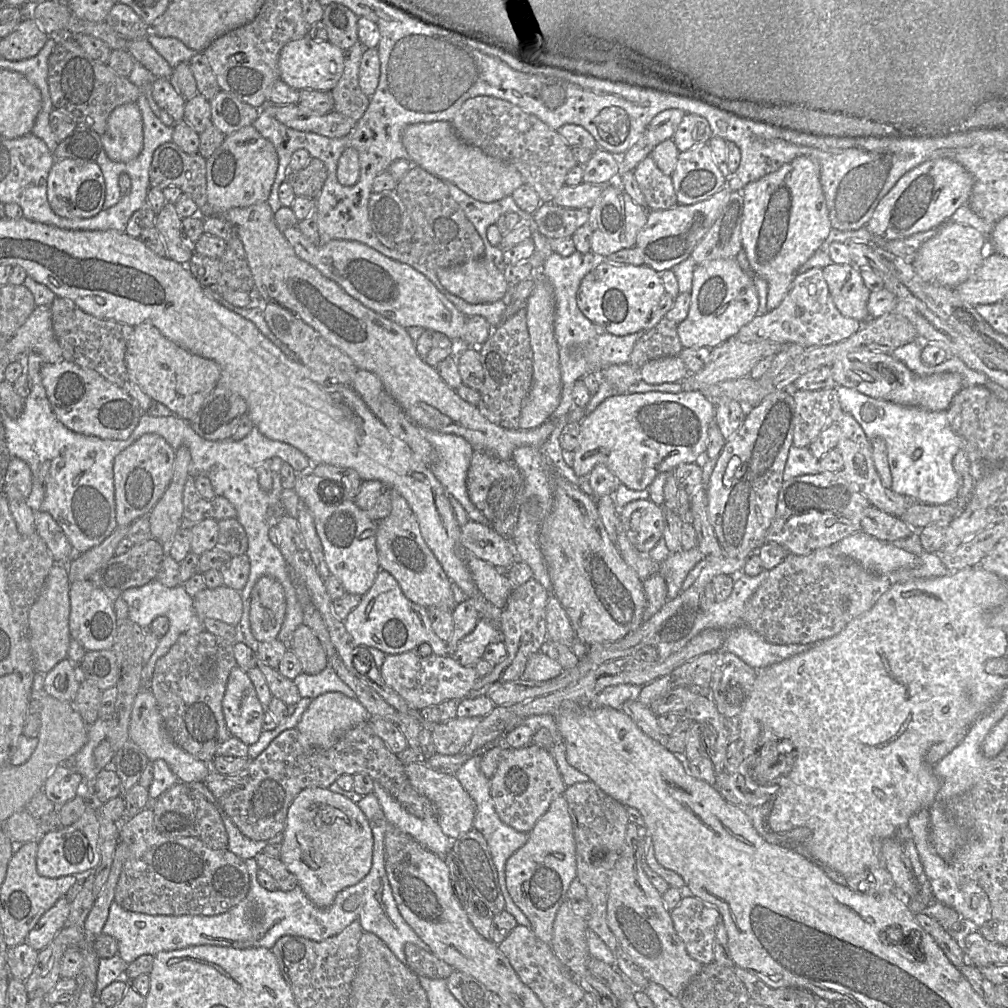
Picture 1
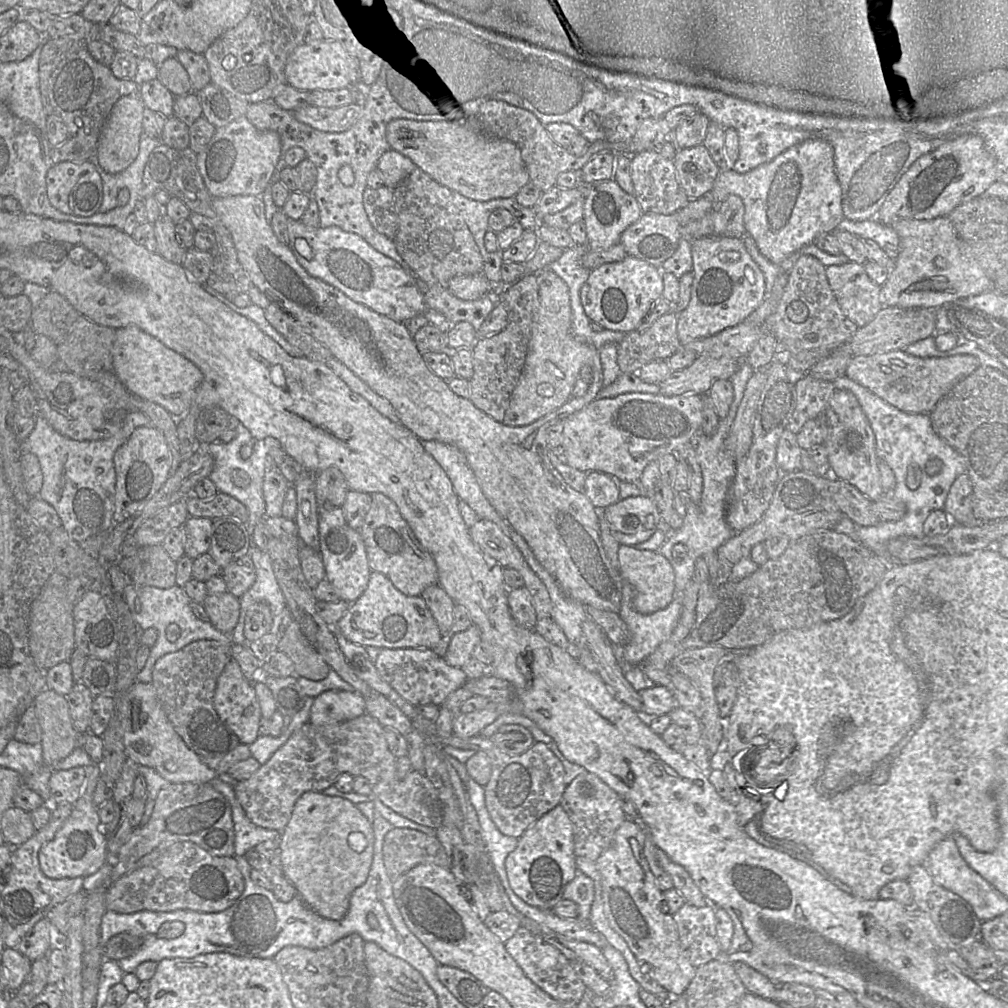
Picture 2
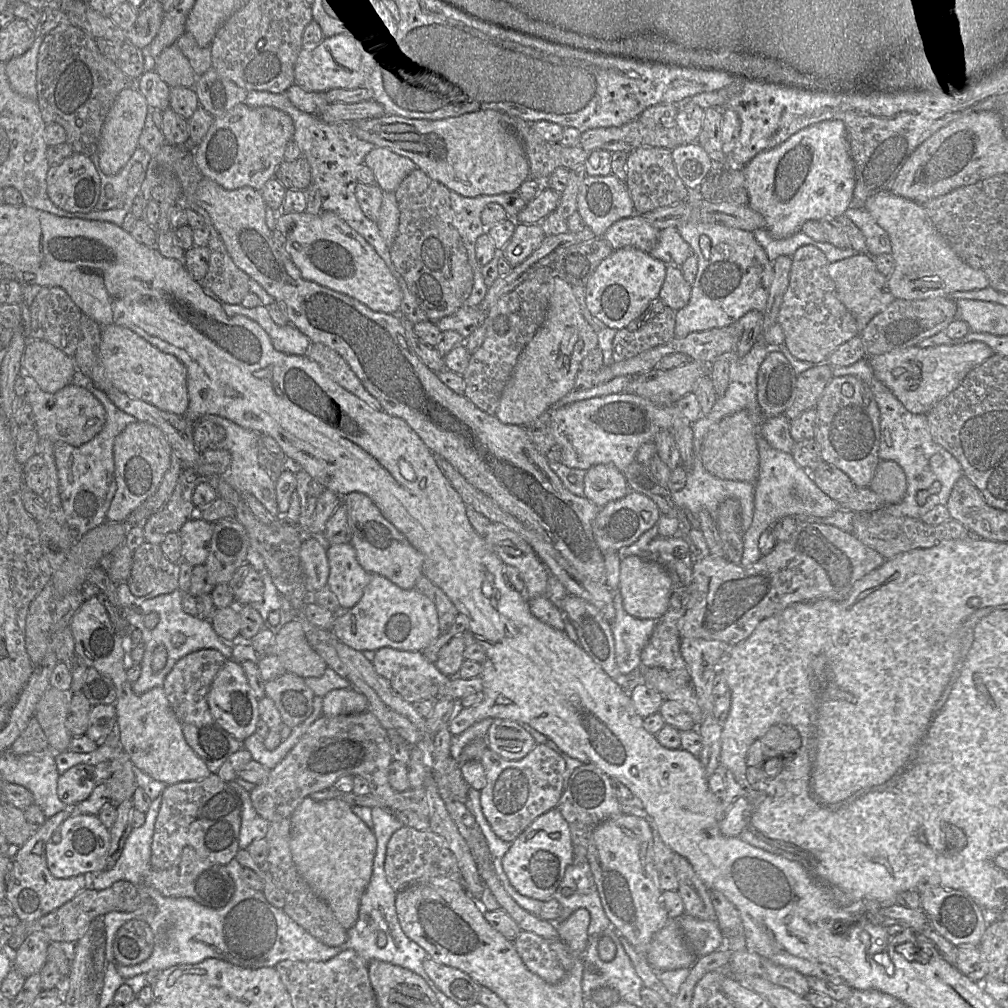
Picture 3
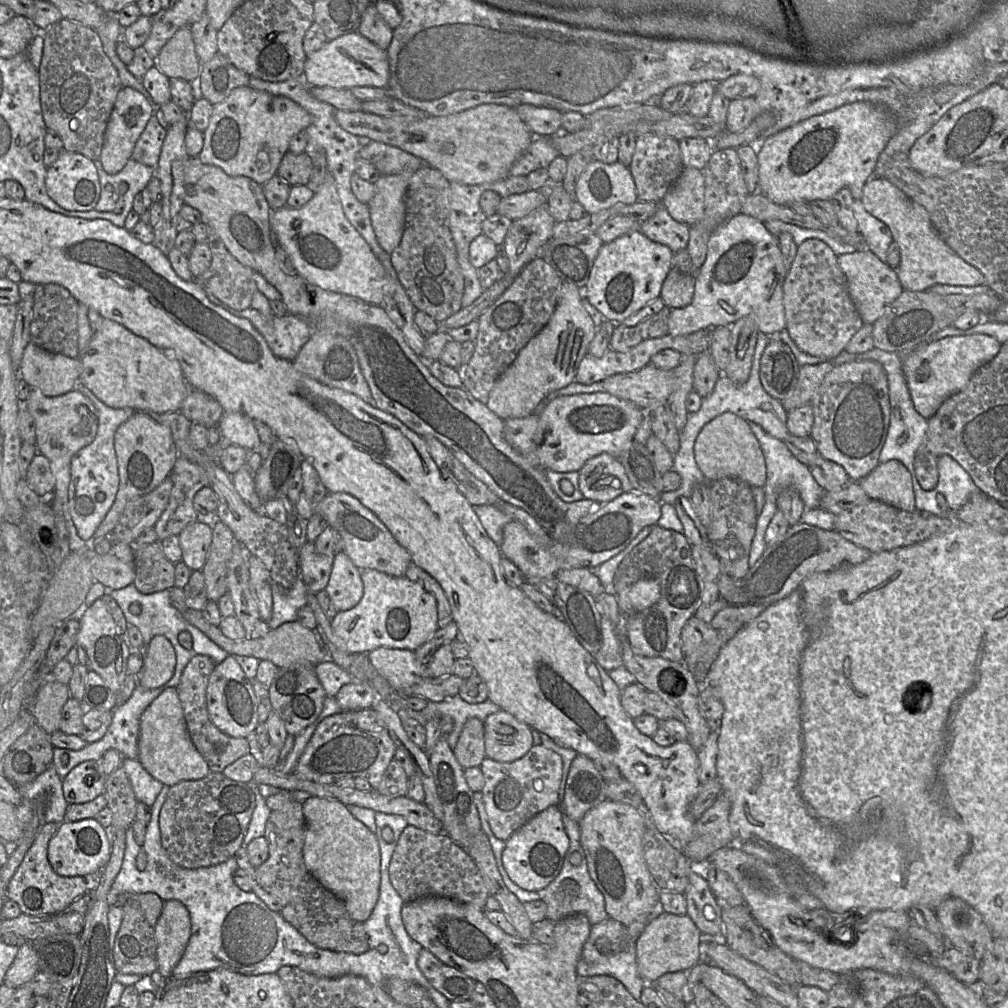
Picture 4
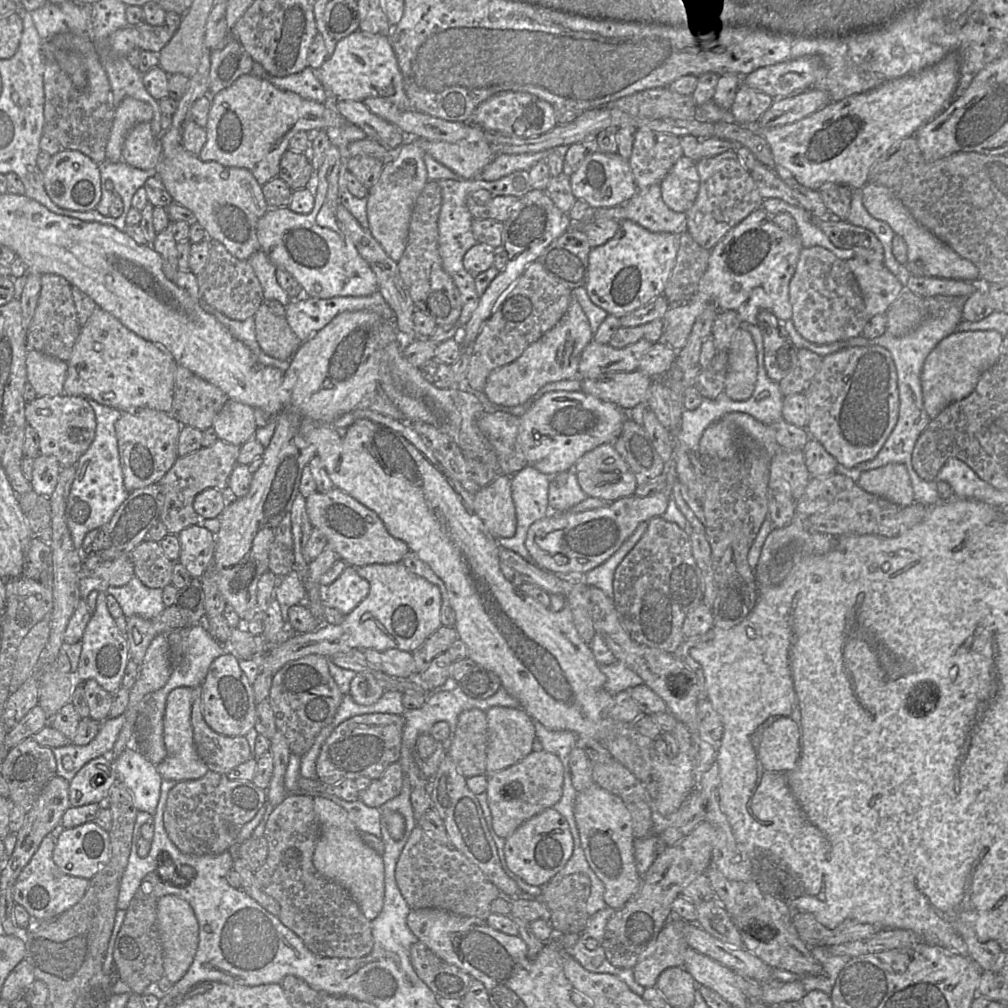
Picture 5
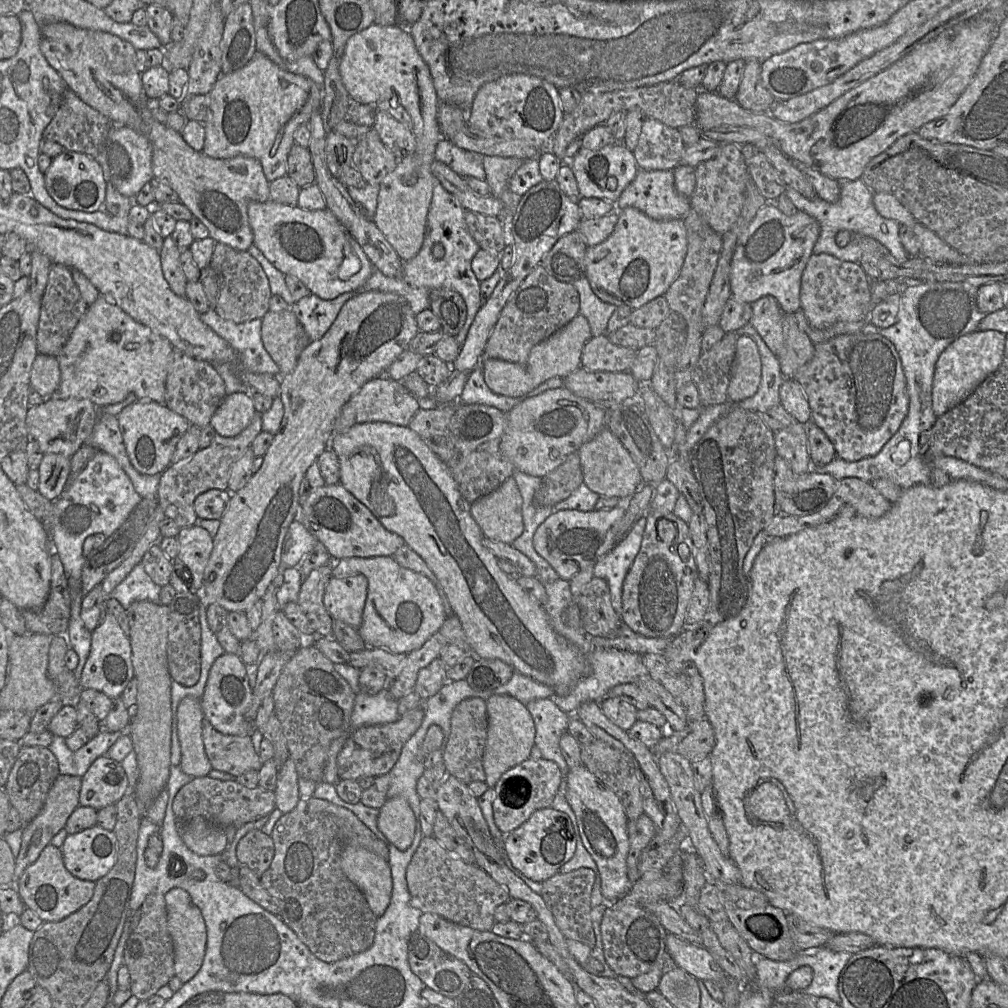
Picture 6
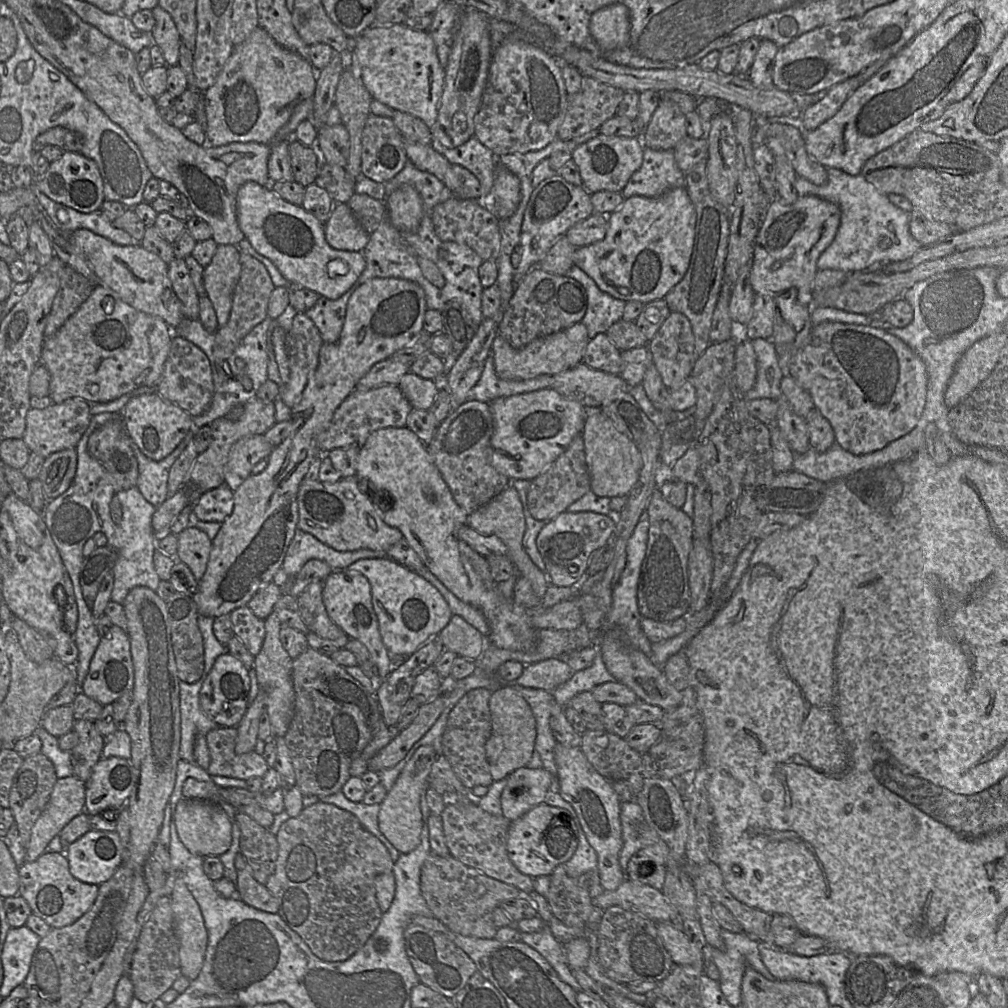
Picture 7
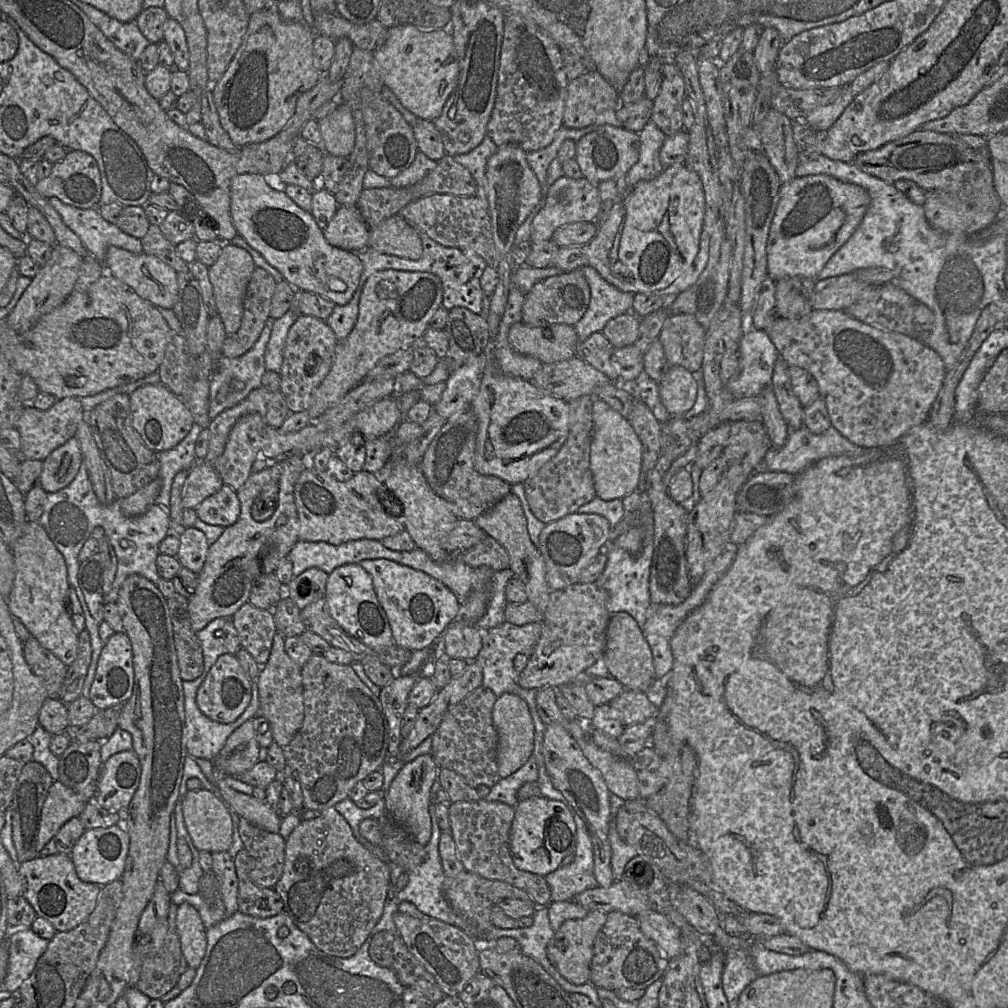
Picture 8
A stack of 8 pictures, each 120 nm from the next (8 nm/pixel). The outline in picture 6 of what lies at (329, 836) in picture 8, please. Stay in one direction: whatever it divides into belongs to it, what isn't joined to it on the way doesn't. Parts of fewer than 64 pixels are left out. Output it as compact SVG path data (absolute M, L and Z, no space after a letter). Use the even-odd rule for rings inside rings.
M314 796L300 799L292 811L284 813L276 822L270 836L275 847L274 857L270 867L259 879L275 899L281 920L318 959L327 963L342 960L370 948L374 942L377 917L361 890L343 873L340 855L346 845L358 845L388 861L387 845L352 811Z

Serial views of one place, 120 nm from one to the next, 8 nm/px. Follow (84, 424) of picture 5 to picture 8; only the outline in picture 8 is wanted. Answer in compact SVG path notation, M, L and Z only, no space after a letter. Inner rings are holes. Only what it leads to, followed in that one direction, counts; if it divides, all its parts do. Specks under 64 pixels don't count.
M66 397L58 400L51 408L40 410L32 405L25 406L17 422L17 430L21 436L20 455L23 459L43 461L52 451L75 437L78 425L85 419L85 411L79 398Z

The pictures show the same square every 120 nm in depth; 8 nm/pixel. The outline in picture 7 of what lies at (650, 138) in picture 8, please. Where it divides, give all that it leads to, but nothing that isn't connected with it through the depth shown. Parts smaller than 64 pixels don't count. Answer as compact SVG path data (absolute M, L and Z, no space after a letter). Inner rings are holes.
M643 146L642 164L629 178L621 194L625 199L636 195L652 198L678 187L686 188L686 178L676 164L673 150Z

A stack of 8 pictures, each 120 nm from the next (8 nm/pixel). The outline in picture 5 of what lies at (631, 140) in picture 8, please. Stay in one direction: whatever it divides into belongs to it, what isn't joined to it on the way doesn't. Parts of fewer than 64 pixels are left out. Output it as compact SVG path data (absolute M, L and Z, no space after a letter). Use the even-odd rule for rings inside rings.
M598 151L586 157L570 175L570 183L576 200L584 200L595 209L624 204L638 191L629 161L617 152Z

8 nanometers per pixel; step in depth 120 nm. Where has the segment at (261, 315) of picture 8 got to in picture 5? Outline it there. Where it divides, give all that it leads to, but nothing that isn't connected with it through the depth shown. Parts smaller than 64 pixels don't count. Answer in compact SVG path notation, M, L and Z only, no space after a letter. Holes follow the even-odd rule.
M209 240L209 260L204 269L196 275L200 300L205 301L230 319L242 321L254 317L265 301L263 289L252 266L247 260L234 257L217 240Z

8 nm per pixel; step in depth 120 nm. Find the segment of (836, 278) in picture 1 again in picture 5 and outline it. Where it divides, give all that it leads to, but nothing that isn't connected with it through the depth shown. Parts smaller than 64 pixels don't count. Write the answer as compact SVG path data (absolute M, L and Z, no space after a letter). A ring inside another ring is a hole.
M857 256L846 263L857 280L869 318L886 313L905 288L883 263L867 263Z

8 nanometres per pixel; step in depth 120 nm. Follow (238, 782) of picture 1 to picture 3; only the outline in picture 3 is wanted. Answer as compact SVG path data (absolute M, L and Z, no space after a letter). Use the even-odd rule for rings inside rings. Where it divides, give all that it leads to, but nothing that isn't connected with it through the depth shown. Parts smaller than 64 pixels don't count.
M370 711L358 714L321 716L308 728L298 743L270 770L266 781L250 791L256 812L269 822L290 817L310 794L326 790L342 776L360 776L367 780L370 793L391 811L411 810L429 819L424 787L398 792L389 783L389 766L393 761L387 730Z

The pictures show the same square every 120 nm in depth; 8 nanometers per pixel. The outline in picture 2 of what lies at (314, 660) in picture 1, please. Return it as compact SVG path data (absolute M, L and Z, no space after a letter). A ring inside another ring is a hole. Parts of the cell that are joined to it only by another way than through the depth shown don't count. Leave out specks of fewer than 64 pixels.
M294 619L279 639L278 651L285 653L292 660L295 676L312 681L321 681L327 677L329 665L305 637L299 623Z

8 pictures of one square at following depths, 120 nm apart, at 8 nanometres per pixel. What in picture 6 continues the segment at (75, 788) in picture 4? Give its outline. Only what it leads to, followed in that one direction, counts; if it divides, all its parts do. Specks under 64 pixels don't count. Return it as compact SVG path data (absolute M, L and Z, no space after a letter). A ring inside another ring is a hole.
M106 755L97 758L81 780L79 805L96 810L115 804L130 791L124 769Z

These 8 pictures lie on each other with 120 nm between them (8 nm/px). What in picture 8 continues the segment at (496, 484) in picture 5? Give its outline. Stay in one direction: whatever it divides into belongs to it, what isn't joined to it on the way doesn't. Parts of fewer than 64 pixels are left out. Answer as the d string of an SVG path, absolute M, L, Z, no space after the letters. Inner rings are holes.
M512 492L508 493L474 521L479 528L497 540L506 549L510 559L510 568L515 576L524 583L529 602L536 607L540 614L544 615L552 590L546 579L544 559L539 548L536 547L530 538L527 519L519 498Z

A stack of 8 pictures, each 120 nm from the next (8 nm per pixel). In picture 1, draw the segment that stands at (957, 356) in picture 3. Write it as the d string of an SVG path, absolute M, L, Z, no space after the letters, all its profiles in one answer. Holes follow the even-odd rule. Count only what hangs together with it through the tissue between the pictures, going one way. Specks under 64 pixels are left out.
M868 350L849 353L839 358L831 365L831 370L836 386L855 389L876 399L931 411L946 411L955 394L962 388L962 377L958 373L920 376L892 354Z

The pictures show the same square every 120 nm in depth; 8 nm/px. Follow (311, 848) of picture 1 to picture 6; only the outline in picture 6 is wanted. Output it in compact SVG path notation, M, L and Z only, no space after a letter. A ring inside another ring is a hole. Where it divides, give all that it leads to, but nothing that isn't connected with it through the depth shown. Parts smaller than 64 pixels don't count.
M346 845L340 855L340 867L364 894L374 915L382 916L393 889L388 861L361 846Z

